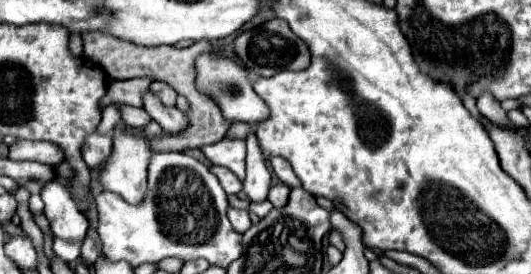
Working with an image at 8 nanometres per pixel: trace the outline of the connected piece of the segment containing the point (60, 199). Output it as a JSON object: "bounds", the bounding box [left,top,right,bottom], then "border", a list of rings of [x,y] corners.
{"bounds":[40,181,88,243],"border":[[[48,181],[40,193],[46,205],[46,217],[52,225],[56,237],[72,243],[82,243],[86,239],[88,219],[78,209],[76,201],[72,199],[72,191],[68,185],[58,181]]]}

